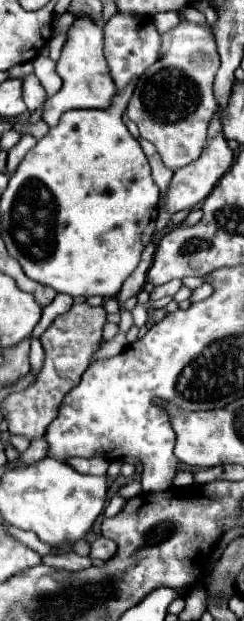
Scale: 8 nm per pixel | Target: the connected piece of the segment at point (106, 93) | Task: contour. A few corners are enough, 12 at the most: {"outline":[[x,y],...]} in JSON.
{"outline":[[75,18],[57,60],[61,90],[47,98],[53,128],[67,110],[109,108],[117,88],[103,30]]}

